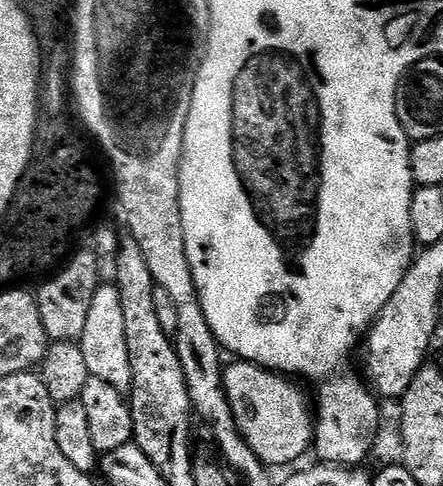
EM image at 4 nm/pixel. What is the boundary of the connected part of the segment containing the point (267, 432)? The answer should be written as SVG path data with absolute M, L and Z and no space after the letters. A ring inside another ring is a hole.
M255 361L245 362L243 366L242 430L246 445L250 445L254 453L258 453L264 466L269 469L298 462L308 450L313 450L314 447L314 407L310 402L309 392L307 395L299 387L301 386L299 382ZM308 399L310 404L308 404Z

